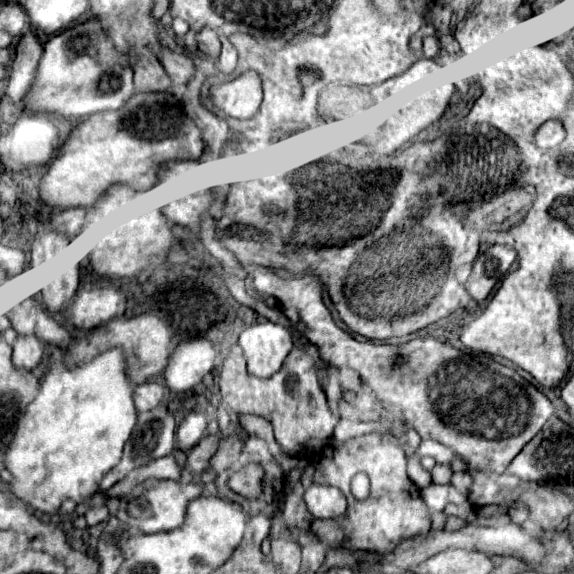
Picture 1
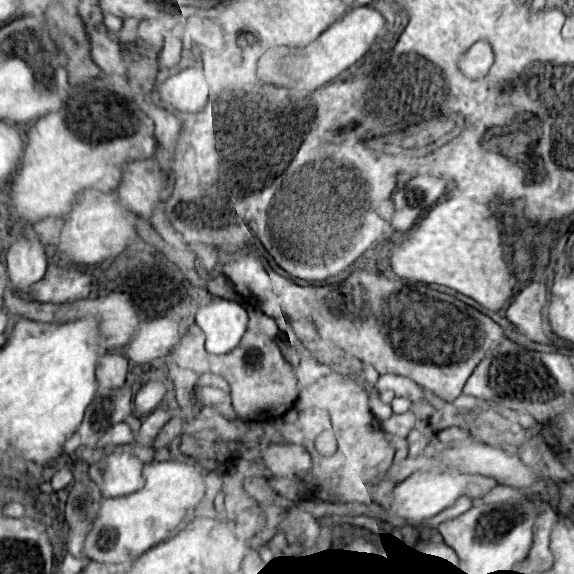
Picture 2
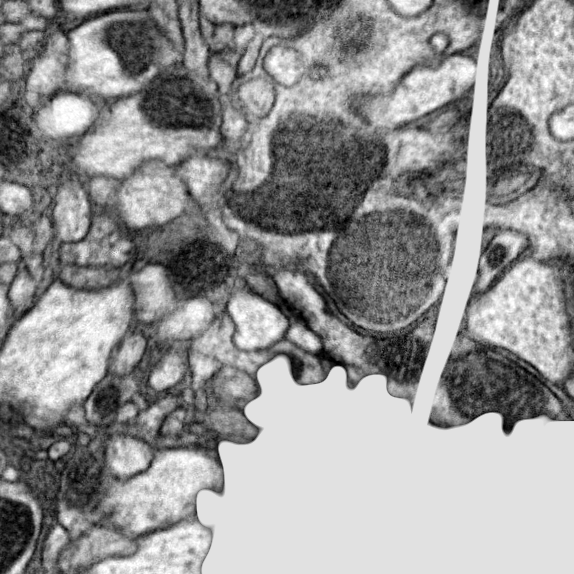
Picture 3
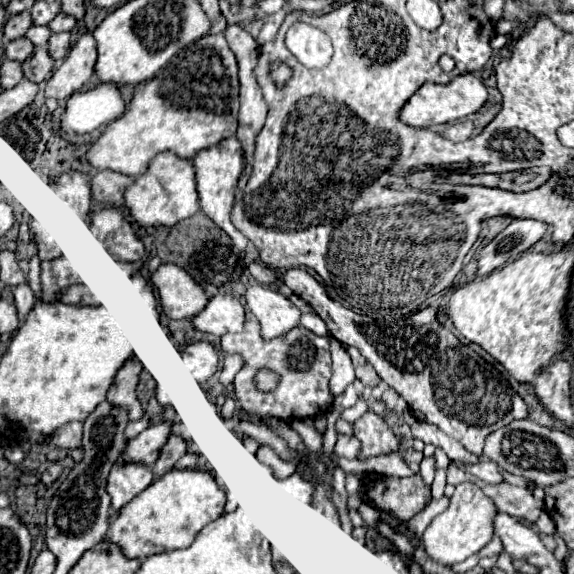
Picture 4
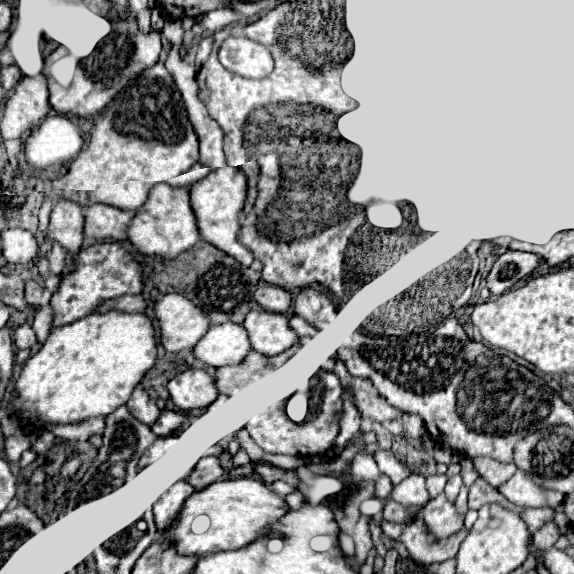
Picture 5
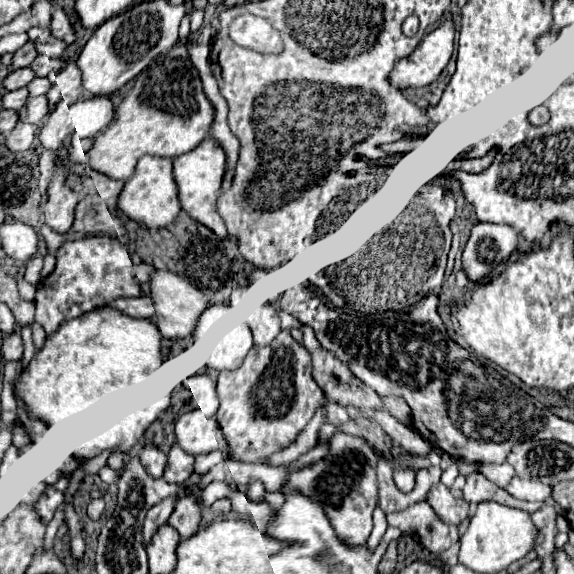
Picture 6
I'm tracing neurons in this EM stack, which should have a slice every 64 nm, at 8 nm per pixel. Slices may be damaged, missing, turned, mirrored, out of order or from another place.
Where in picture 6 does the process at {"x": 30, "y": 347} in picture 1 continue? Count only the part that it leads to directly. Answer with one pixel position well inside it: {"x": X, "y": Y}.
{"x": 13, "y": 346}

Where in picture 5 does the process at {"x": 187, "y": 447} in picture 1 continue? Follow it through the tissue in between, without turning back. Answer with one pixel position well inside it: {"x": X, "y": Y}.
{"x": 192, "y": 390}

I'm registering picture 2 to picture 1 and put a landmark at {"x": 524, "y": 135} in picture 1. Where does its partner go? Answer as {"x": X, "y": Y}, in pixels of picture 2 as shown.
{"x": 452, "y": 60}

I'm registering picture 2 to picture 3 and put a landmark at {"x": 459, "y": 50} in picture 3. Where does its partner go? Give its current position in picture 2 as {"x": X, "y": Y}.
{"x": 364, "y": 2}

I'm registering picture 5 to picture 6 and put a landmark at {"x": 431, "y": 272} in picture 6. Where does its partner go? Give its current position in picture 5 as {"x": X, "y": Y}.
{"x": 460, "y": 292}

